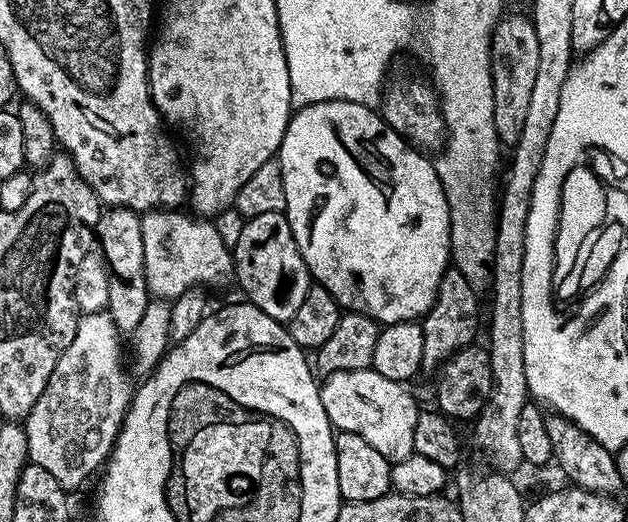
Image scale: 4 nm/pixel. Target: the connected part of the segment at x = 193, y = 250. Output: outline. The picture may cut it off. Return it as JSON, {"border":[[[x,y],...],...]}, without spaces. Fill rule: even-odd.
{"border":[[[151,209],[141,213],[143,227],[143,263],[145,278],[149,284],[150,294],[157,299],[174,299],[183,295],[189,287],[204,285],[225,285],[234,280],[233,250],[230,242],[212,224],[212,220],[200,215],[173,213],[169,209]]]}

